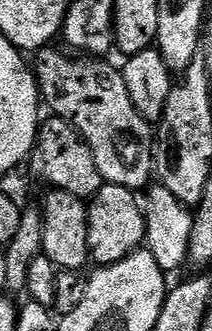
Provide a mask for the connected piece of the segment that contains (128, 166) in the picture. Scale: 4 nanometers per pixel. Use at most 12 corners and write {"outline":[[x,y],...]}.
{"outline":[[49,45],[40,98],[74,125],[105,183],[154,175],[154,131],[121,68]]}

